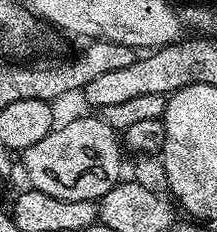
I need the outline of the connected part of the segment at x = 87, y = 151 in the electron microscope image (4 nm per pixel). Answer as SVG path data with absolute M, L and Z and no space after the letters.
M88 114L67 126L53 127L45 138L20 153L19 164L25 167L30 188L43 190L51 198L96 202L122 179L121 152L123 144L118 129L107 126L100 115Z

